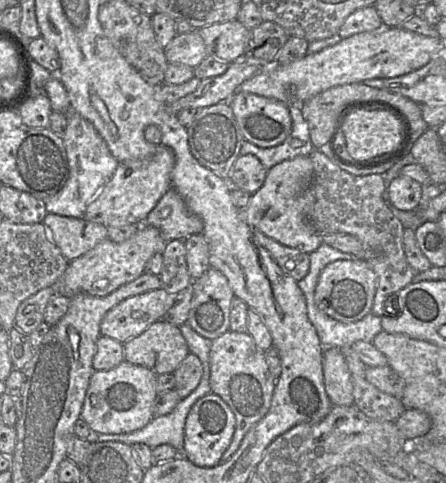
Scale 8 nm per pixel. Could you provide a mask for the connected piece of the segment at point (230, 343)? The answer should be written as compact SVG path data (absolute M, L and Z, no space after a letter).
M228 330L212 340L209 361L211 392L220 396L228 404L236 418L236 429L232 441L221 458L221 462L227 462L238 450L250 428L268 412L276 379L268 368L265 352L256 346L248 332L239 333Z

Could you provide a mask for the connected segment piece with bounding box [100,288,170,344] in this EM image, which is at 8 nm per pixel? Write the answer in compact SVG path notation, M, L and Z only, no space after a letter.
M163 288L127 298L110 309L100 324L100 333L124 344L142 334L151 324L163 318L169 308L170 294Z

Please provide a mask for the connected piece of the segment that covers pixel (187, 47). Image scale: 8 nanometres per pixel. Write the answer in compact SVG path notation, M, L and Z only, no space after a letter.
M198 29L177 34L164 51L169 63L192 68L198 66L207 57L206 46Z

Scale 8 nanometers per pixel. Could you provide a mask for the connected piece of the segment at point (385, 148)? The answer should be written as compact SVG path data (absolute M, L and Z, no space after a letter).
M357 110L343 125L347 154L358 160L401 149L406 140L402 121L391 112Z

